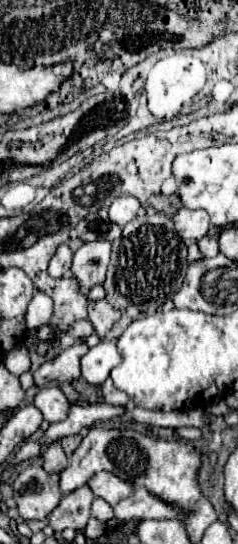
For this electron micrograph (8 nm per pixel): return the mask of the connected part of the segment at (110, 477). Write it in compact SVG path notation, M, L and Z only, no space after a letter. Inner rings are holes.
M99 472L89 480L89 486L95 496L107 500L111 506L115 506L123 498L133 496L135 492L135 486L131 482L117 478L113 472Z

